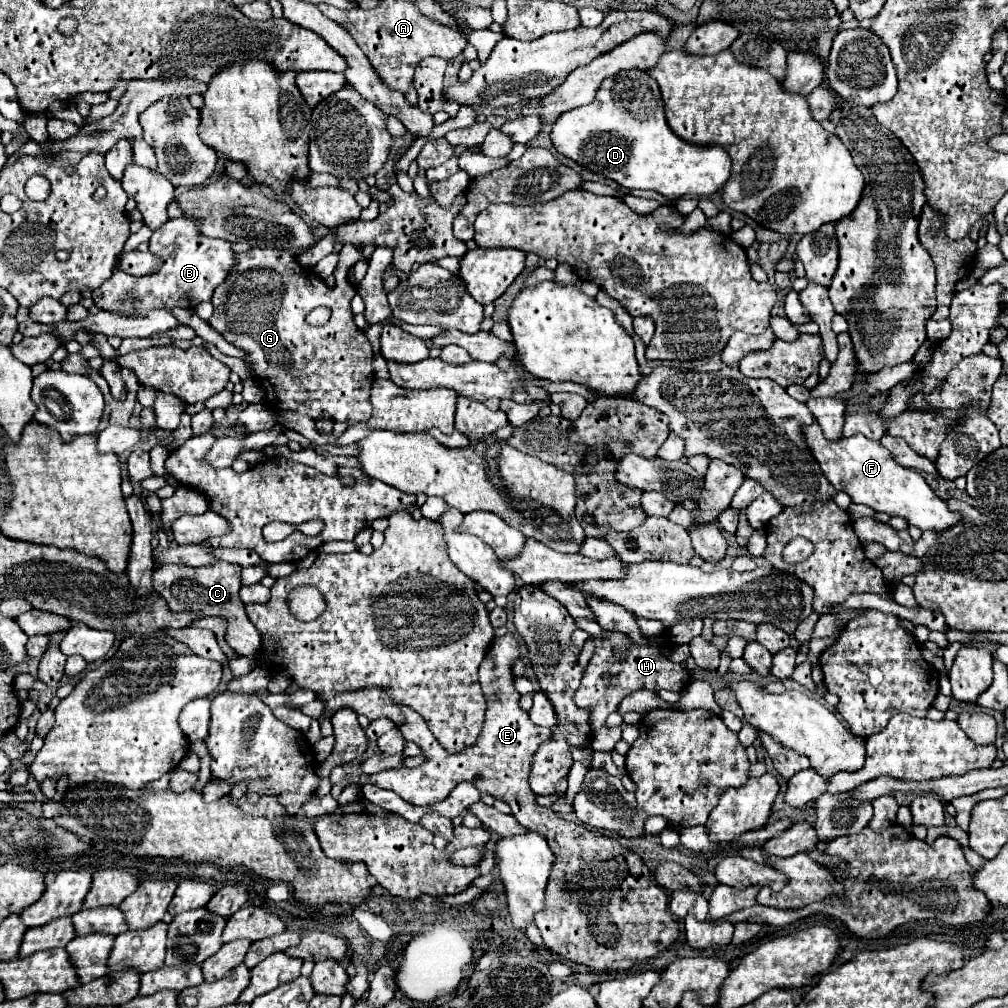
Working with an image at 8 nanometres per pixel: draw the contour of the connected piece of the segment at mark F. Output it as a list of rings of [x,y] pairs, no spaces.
[[[818,422],[804,426],[802,434],[828,482],[836,490],[844,490],[852,498],[852,502],[866,504],[876,512],[886,512],[890,516],[902,516],[908,520],[908,524],[918,526],[920,530],[946,530],[960,520],[960,514],[948,510],[946,502],[934,494],[934,490],[928,486],[920,472],[900,466],[880,442],[868,440],[862,434],[826,440]]]

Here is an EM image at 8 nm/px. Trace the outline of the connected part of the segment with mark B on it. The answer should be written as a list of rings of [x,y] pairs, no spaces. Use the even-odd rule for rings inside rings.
[[[180,216],[160,226],[150,238],[150,252],[162,258],[162,268],[156,274],[144,278],[136,278],[116,270],[112,278],[108,278],[92,292],[96,306],[120,314],[134,314],[136,310],[150,308],[196,308],[200,302],[210,300],[214,288],[220,286],[228,272],[234,268],[236,254],[230,242],[222,238],[208,238],[200,232],[198,226],[198,218],[192,216]]]

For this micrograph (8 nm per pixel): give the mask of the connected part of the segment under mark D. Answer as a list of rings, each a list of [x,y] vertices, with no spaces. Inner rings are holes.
[[[624,70],[616,78],[606,78],[594,98],[594,102],[580,106],[576,110],[564,112],[552,126],[550,140],[556,150],[584,168],[598,172],[610,180],[616,180],[624,188],[654,190],[672,200],[678,196],[710,196],[718,192],[732,174],[732,158],[720,146],[698,146],[676,136],[664,116],[664,104],[660,88],[654,78],[640,70]]]

